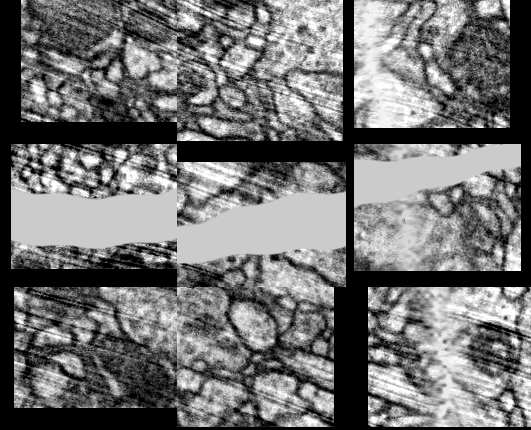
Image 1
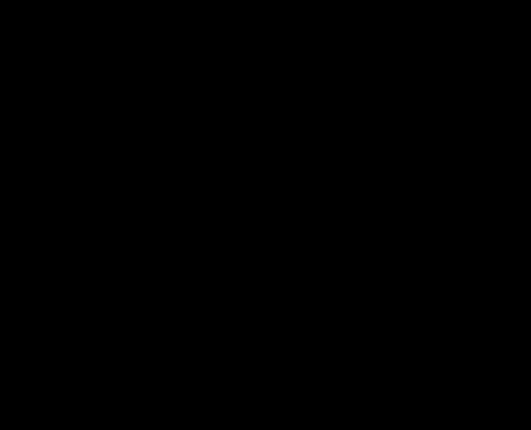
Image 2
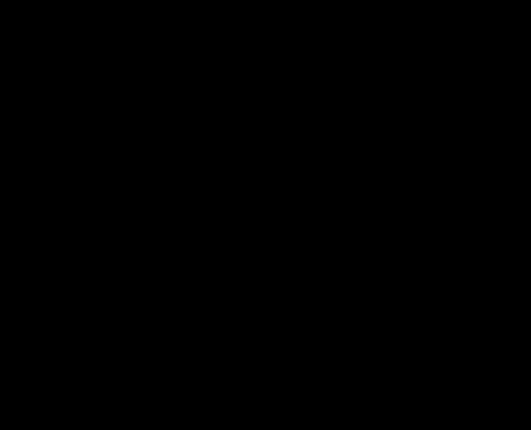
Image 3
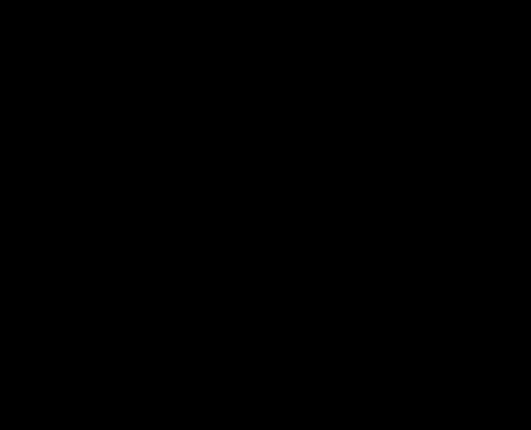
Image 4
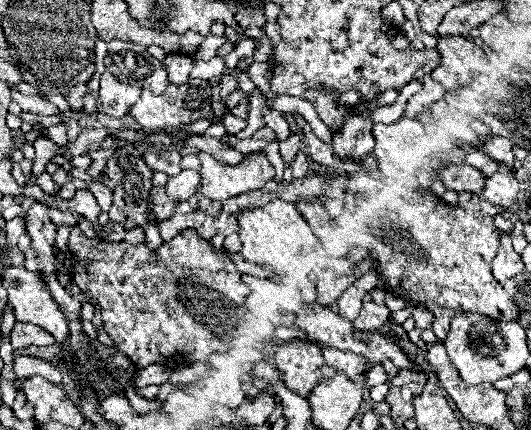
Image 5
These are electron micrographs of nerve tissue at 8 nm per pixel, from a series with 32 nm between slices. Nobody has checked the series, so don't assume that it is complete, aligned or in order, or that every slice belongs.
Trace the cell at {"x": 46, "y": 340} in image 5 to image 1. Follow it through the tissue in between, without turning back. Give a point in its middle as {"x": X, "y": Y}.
{"x": 51, "y": 337}

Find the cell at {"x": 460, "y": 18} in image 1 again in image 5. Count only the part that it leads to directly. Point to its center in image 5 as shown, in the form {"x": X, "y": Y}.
{"x": 461, "y": 55}

